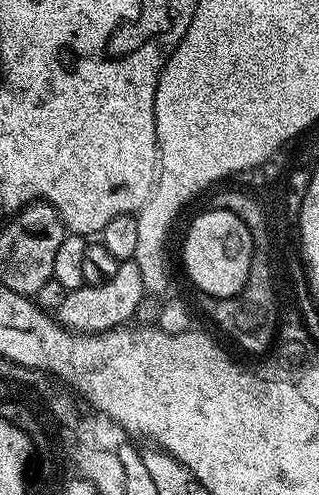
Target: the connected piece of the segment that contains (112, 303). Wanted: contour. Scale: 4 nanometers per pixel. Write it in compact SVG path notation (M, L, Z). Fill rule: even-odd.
M133 259L120 261L115 275L111 276L105 284L84 284L78 289L68 291L55 312L55 318L65 329L77 333L101 333L105 330L117 329L120 325L132 321L135 308L146 296L147 291L137 262Z

